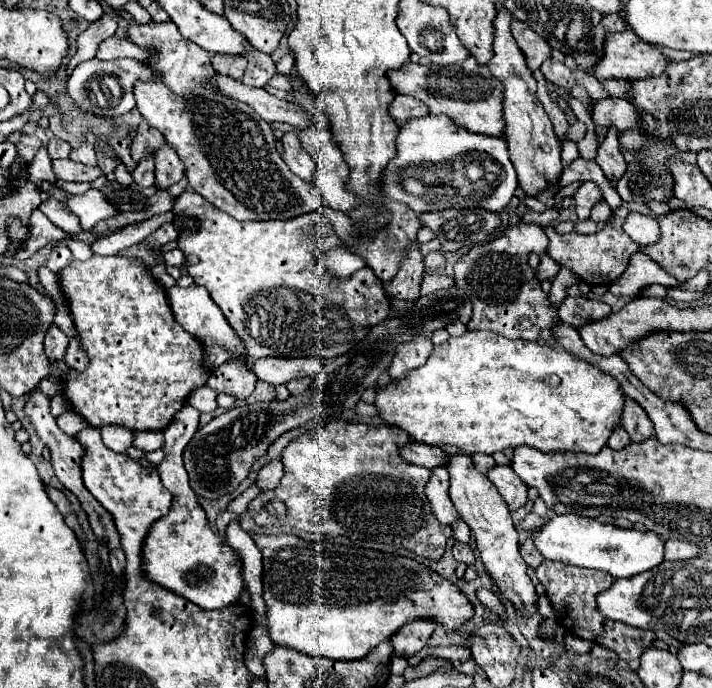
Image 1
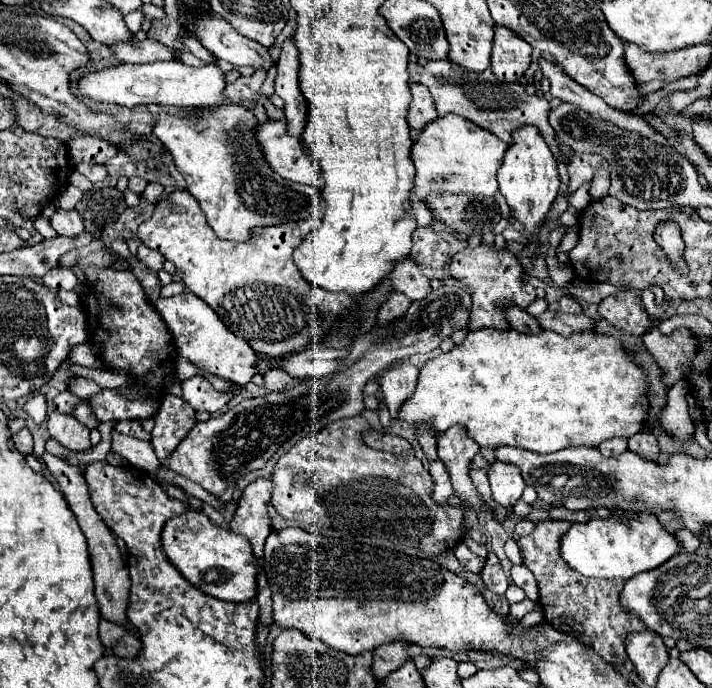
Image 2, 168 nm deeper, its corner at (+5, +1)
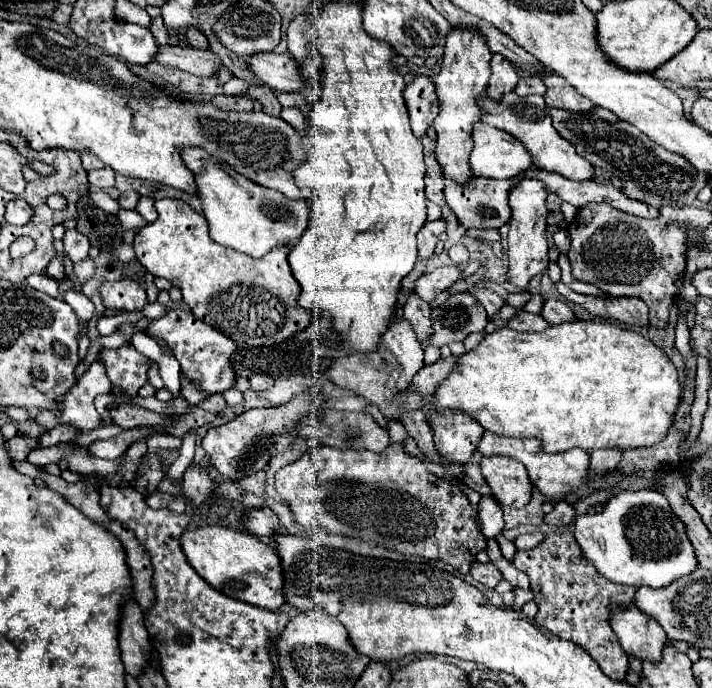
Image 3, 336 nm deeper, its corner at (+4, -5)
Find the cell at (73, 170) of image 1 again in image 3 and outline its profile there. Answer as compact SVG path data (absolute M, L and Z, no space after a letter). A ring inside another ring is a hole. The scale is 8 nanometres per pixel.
M103 167L99 171L89 171L89 185L97 189L109 189L115 185L115 171L111 167Z

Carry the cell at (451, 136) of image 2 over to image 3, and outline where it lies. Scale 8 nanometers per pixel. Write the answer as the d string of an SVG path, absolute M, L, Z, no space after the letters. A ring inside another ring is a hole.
M475 123L469 167L473 177L511 179L531 167L531 157L509 133L485 123Z

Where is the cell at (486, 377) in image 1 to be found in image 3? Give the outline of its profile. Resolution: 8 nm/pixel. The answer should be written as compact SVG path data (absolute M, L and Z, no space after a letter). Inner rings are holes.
M573 321L573 323L561 323L553 325L541 333L517 333L513 329L497 329L491 335L487 335L473 351L467 351L465 355L459 357L457 367L447 375L447 379L441 381L441 385L435 391L435 411L465 411L485 431L491 431L501 437L509 439L541 439L541 447L547 453L559 453L559 451L569 451L571 447L581 447L583 451L591 453L595 449L609 449L609 447L619 447L619 449L635 449L635 447L649 447L653 443L659 443L665 439L667 429L671 425L673 413L677 411L681 397L681 387L677 379L677 371L673 363L667 359L667 355L655 347L645 335L621 329L611 323L597 323L597 321Z

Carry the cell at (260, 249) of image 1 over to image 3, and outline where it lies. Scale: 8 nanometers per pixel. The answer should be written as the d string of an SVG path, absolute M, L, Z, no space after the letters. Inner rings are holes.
M159 199L155 207L159 213L157 221L147 223L135 235L135 255L149 273L179 285L183 301L201 321L227 335L235 343L241 339L251 347L267 347L287 341L301 329L309 327L309 323L317 317L315 311L309 311L297 303L301 287L291 275L291 267L287 263L291 247L275 247L269 251L269 255L253 259L211 241L207 221L185 201ZM231 303L257 305L253 305L253 309L245 309L231 307Z

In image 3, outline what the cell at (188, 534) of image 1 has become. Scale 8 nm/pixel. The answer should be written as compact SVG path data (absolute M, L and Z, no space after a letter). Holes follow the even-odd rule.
M197 527L185 529L181 535L181 549L189 565L219 593L251 603L261 609L277 611L283 601L281 565L275 549L257 537L229 527Z

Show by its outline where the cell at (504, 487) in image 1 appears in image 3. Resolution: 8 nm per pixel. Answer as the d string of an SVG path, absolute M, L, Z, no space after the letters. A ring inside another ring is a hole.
M483 457L481 471L501 507L521 509L529 503L533 485L521 463L509 457Z

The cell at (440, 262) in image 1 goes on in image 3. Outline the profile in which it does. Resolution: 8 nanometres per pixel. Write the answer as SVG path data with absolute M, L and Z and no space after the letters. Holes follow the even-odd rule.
M431 221L425 223L423 229L417 233L417 245L419 245L419 259L427 261L435 257L435 247L439 243L439 235L445 231L445 221Z

